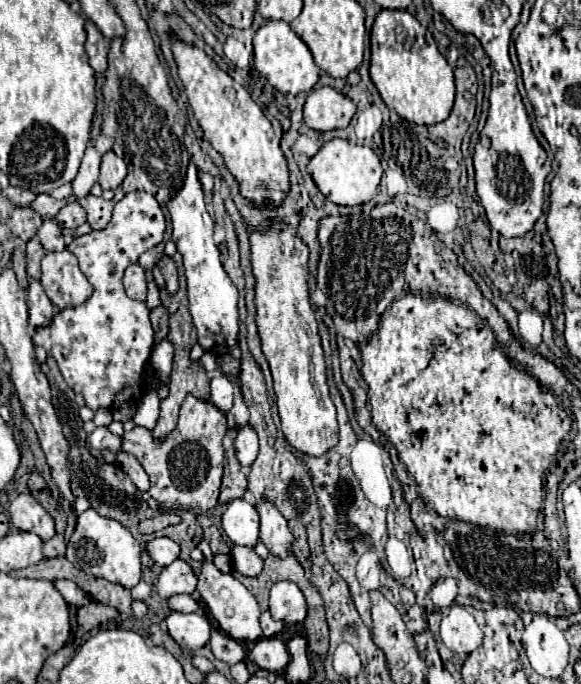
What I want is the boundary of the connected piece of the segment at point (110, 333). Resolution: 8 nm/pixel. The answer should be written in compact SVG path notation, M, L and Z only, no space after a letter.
M136 190L128 192L120 202L116 202L112 210L110 222L102 230L92 230L84 236L78 236L72 244L66 248L78 258L82 272L86 274L88 282L94 286L94 294L80 306L60 310L50 326L38 328L32 336L36 346L42 346L58 364L66 384L76 392L86 398L86 404L96 412L98 408L118 408L122 402L128 400L138 400L144 394L142 388L142 374L146 360L152 352L154 346L154 330L150 324L150 310L146 308L144 302L132 300L126 296L124 286L122 286L122 274L124 270L138 260L138 256L156 244L162 242L166 230L164 214L160 210L160 204L156 198L148 192Z

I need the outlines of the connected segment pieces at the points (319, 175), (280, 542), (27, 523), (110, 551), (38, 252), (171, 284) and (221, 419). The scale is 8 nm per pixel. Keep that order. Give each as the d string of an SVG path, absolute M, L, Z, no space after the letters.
M340 138L326 142L318 150L318 154L314 158L310 158L310 164L306 170L312 176L318 190L330 202L342 204L342 206L358 206L358 204L366 204L368 200L372 200L376 196L380 176L382 176L380 160L372 148L360 144L350 144L348 140L340 140Z
M260 502L256 506L260 514L260 540L266 544L272 556L286 558L290 554L294 536L288 528L286 518L278 512L278 508L272 502Z
M30 492L18 494L12 502L10 502L10 522L12 526L16 526L18 530L26 530L26 532L34 532L38 534L42 540L48 540L56 534L54 530L54 520L52 516L36 502L36 498Z
M88 508L86 512L78 514L76 530L74 530L74 534L66 546L66 558L76 568L84 570L86 574L122 584L124 588L134 588L142 578L140 554L142 554L142 546L130 534L130 530L112 518L100 516L94 508Z
M32 238L26 244L26 262L28 262L28 274L34 280L40 280L40 260L42 260L42 256L44 256L42 244L36 238Z
M163 255L159 260L161 273L165 279L166 288L170 294L175 294L179 288L177 268L171 257Z
M186 396L186 400L180 406L180 416L178 416L178 426L174 428L174 432L162 440L156 442L150 434L150 430L136 426L130 432L124 432L122 436L122 450L136 456L136 460L142 464L142 468L146 470L148 478L150 478L150 496L160 502L160 504L168 504L166 508L188 508L194 512L208 512L218 504L218 492L220 492L220 482L222 482L222 466L224 466L224 448L222 448L222 438L228 432L228 424L226 424L226 416L224 412L220 412L212 402L200 400L196 396Z

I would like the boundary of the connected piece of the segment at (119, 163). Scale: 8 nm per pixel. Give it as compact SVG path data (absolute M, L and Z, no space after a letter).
M112 150L104 154L102 158L102 168L100 168L100 186L116 190L122 180L126 178L126 164L122 158L118 158Z

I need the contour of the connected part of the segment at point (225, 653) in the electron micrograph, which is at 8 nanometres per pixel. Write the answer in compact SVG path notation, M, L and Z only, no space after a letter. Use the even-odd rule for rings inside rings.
M212 630L210 648L212 648L212 654L218 660L222 660L222 662L226 662L230 666L236 664L236 662L242 662L246 658L244 646L238 640L234 640L234 638L226 636L224 632L218 632L218 630Z

